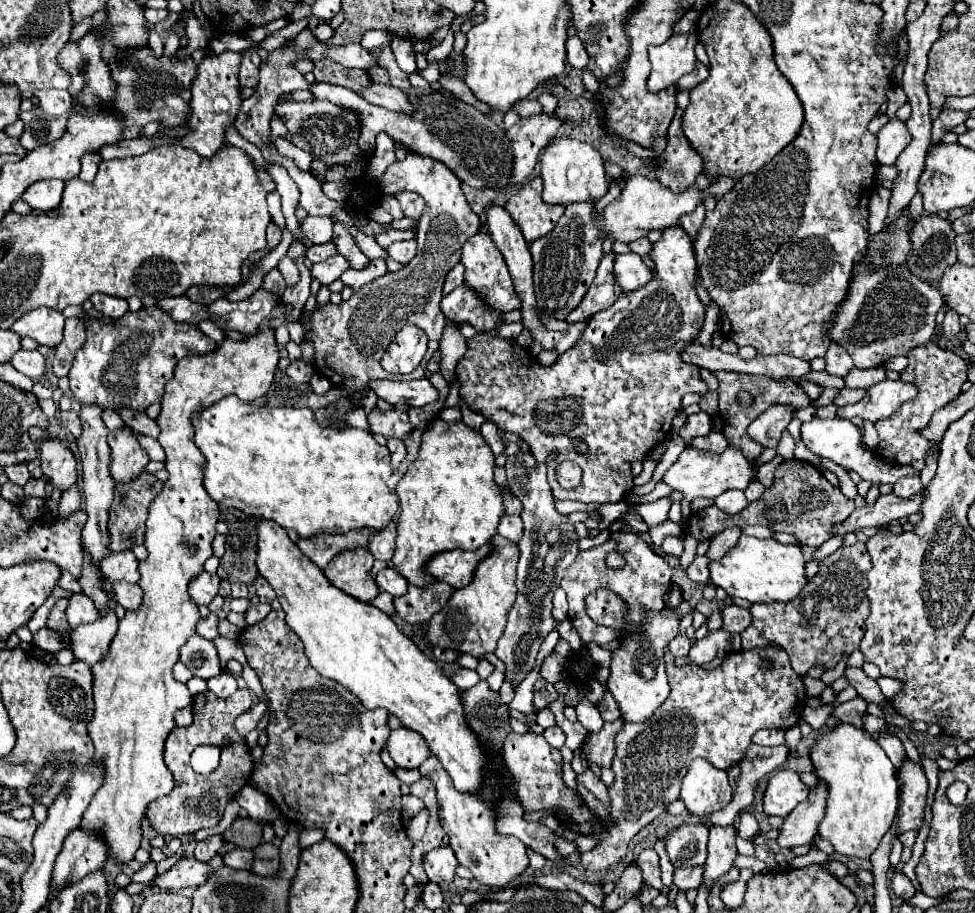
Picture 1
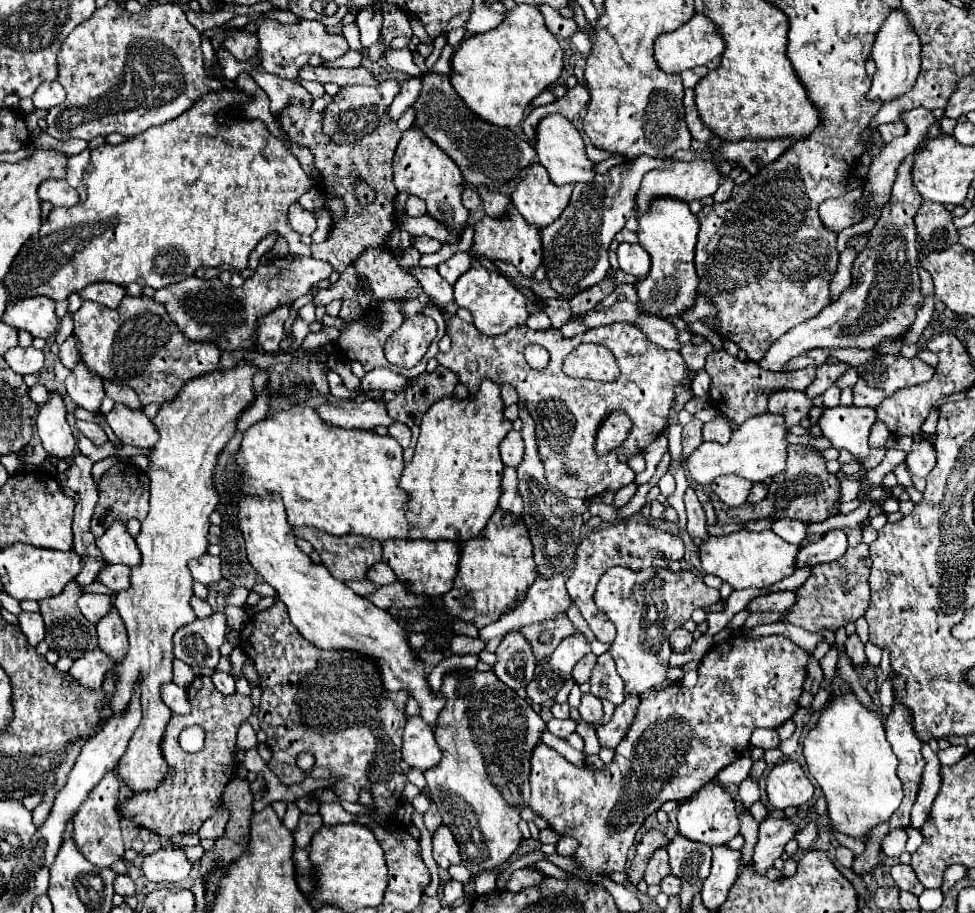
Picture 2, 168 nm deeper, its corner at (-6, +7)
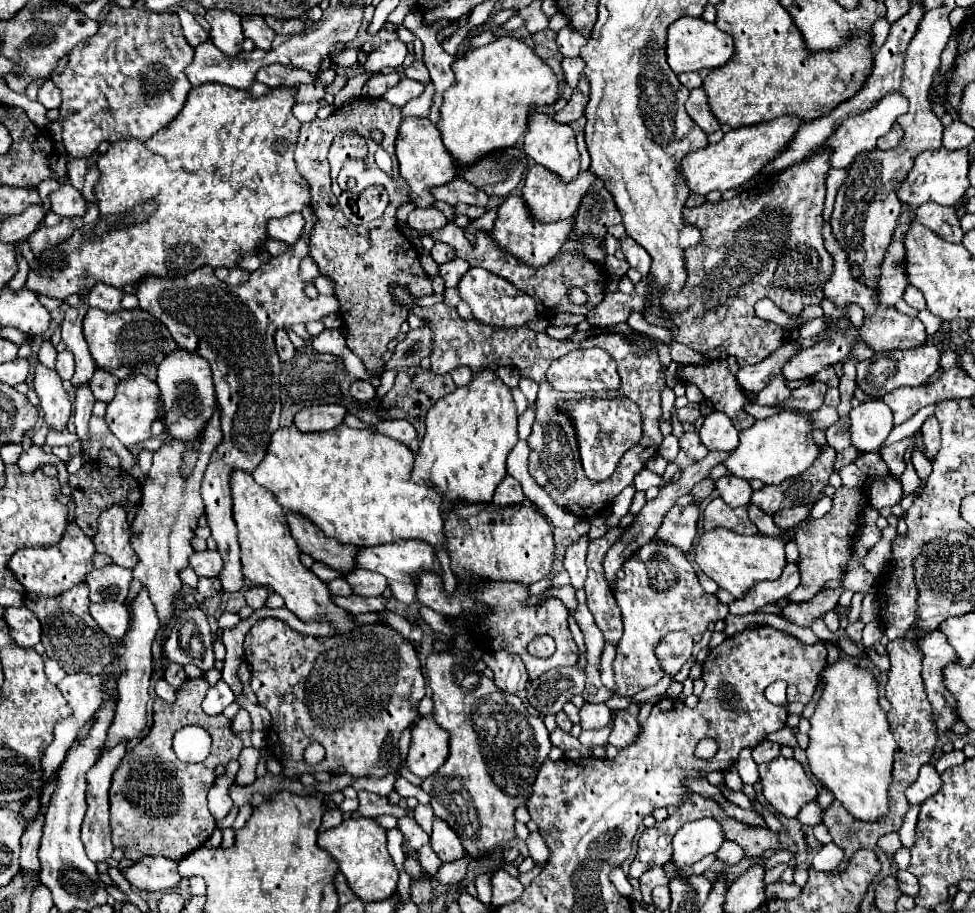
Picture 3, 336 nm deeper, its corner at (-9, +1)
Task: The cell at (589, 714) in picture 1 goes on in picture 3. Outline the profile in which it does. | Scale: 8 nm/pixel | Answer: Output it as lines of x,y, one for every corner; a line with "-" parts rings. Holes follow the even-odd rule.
589,704
581,706
581,726
585,730
605,728
611,722
611,710
605,704

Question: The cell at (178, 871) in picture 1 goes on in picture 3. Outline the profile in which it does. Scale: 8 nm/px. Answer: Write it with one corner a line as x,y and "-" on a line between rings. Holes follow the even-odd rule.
143,856
135,866
127,868
125,870
125,878
137,886
139,890
159,890
159,892
165,892
165,890
171,890
175,888
179,882
181,882
181,876
177,872
177,866
179,862
173,860
173,858
165,858
165,856

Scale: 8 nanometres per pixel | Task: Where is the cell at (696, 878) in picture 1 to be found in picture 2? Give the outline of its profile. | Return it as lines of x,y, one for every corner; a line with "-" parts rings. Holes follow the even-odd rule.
668,874
662,882
660,882
660,890
666,894
666,896
676,896
680,892
680,880
674,878
672,874

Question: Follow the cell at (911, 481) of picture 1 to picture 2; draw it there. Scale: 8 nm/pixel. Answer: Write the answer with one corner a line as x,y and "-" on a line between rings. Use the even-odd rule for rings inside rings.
926,438
914,440
912,450
910,450
908,456
906,456
906,466
908,466
910,474
926,478
926,476
930,474
930,470
934,468
934,464
936,464
934,446
932,446

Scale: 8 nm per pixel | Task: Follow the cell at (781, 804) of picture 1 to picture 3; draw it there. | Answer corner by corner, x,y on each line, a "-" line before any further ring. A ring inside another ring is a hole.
775,758
769,764
759,764
759,776
761,776
761,784
763,784
763,794
767,798
767,802
775,808
775,812
787,816
787,818
795,818
797,812
801,810
801,806
805,806
807,802
817,798
817,786
811,778
807,778
803,766
795,760
795,758

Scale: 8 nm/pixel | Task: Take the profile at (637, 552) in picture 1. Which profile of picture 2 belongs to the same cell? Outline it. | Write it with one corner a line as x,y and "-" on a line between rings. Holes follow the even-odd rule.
620,520
616,524
602,526
598,530
592,530
576,548
576,570
568,580
568,594
572,602
580,608
582,616
590,624
594,634
606,634
606,642
614,642
616,638
616,628
614,624
606,618
604,612
600,612
594,606
594,588
600,580
600,576
612,568
612,566
626,566
632,570
644,570
650,566
668,566
662,556
672,558
672,560
682,560
684,556
684,542
678,534
670,530
656,528
646,522
636,522
636,520

